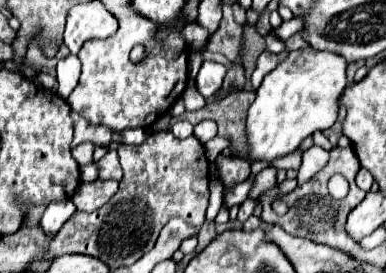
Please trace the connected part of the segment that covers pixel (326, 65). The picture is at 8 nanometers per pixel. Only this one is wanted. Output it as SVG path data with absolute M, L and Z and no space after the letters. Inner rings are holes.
M305 47L291 51L271 73L265 75L247 115L249 161L275 161L293 153L313 131L329 129L337 119L337 99L347 87L347 63L341 55Z

